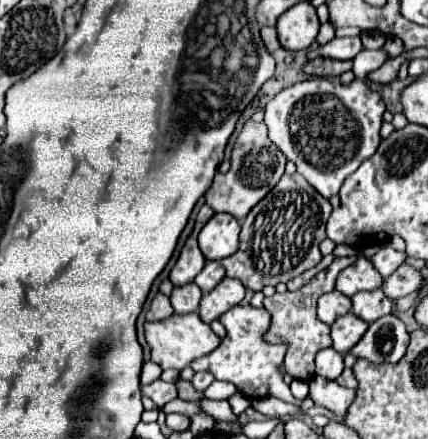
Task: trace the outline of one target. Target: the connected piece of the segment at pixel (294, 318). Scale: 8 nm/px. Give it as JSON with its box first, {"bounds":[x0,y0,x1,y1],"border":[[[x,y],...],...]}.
{"bounds":[265,256,357,382],"border":[[[347,256],[347,258],[335,258],[329,268],[319,272],[311,282],[307,282],[303,288],[295,292],[283,292],[283,294],[273,294],[271,298],[265,298],[265,310],[271,314],[271,328],[267,330],[265,340],[271,344],[287,344],[287,354],[285,354],[285,372],[291,378],[305,380],[309,382],[313,378],[313,358],[319,350],[331,346],[329,338],[329,326],[317,318],[317,298],[325,292],[331,292],[335,288],[335,278],[337,274],[351,266],[357,256]]]}

